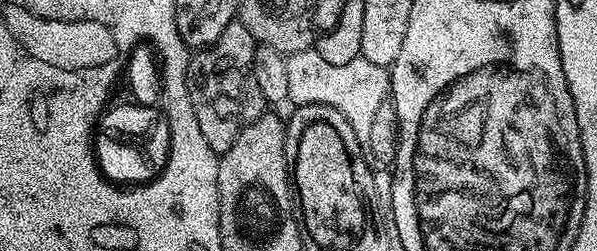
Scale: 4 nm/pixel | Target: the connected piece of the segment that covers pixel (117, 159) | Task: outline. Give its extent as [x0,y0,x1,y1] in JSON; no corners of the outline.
[93,104,172,184]

